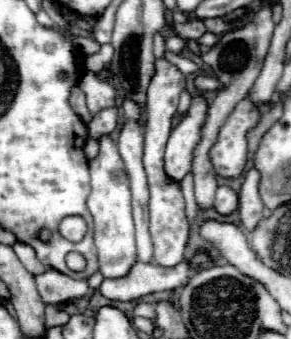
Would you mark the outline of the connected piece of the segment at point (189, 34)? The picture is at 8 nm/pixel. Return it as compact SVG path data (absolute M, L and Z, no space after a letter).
M195 20L195 24L179 24L179 22L173 22L173 32L177 34L177 36L181 36L181 38L193 38L193 40L197 40L203 32L205 32L205 26L199 22L199 20Z

